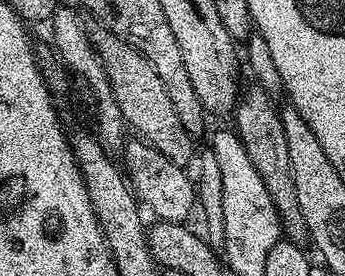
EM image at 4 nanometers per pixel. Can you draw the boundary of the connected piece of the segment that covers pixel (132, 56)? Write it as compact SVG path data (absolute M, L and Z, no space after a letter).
M90 24L87 32L89 42L93 44L97 57L103 63L111 95L126 126L130 130L133 128L137 132L134 134L151 147L155 147L155 151L159 151L175 164L184 166L185 160L194 156L195 141L187 135L187 131L183 131L183 123L179 123L179 115L175 115L175 107L167 95L167 87L163 87L163 79L159 79L155 67L151 67L151 63L147 63L147 59L139 51L135 51L135 47L119 39L104 25Z

